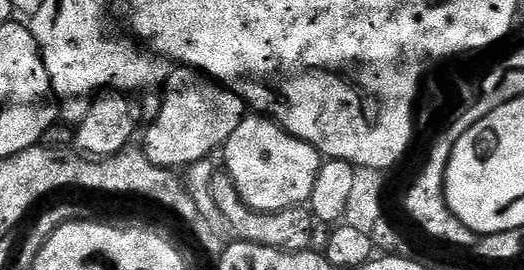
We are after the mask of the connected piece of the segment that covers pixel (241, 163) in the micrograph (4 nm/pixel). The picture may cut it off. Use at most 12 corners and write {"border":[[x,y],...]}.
{"border":[[260,114],[224,171],[256,212],[303,207],[322,153]]}

